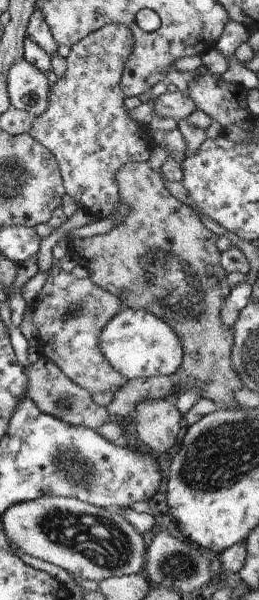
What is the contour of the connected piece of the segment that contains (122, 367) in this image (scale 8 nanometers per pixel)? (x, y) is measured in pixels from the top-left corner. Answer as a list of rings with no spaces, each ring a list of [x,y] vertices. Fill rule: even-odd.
[[[144,309],[118,311],[100,331],[98,338],[104,359],[127,380],[172,375],[182,361],[183,349],[172,328]]]

